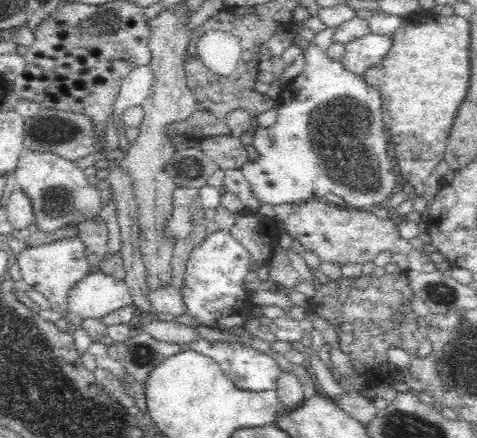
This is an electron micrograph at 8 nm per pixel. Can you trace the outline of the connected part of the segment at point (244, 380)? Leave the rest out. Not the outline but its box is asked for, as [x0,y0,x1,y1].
[188,339,282,392]

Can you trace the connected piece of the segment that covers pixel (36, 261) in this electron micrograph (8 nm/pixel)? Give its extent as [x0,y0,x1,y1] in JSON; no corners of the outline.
[15,235,93,314]

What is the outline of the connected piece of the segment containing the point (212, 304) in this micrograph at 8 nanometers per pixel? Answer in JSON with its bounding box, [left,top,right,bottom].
[179,229,254,332]

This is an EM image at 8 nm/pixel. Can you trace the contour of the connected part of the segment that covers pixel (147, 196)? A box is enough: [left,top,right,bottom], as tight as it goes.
[108,4,196,292]

